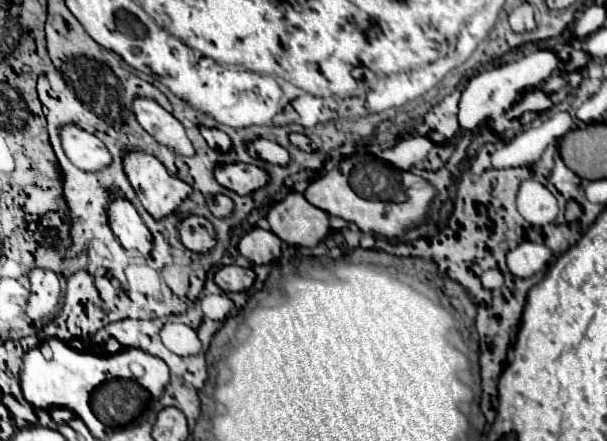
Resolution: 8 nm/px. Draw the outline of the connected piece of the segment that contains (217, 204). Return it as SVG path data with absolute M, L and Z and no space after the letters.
M225 194L209 196L209 198L207 198L207 206L209 206L211 214L217 216L217 218L225 218L225 216L229 216L229 214L233 212L233 202L231 202L231 198L225 196Z

